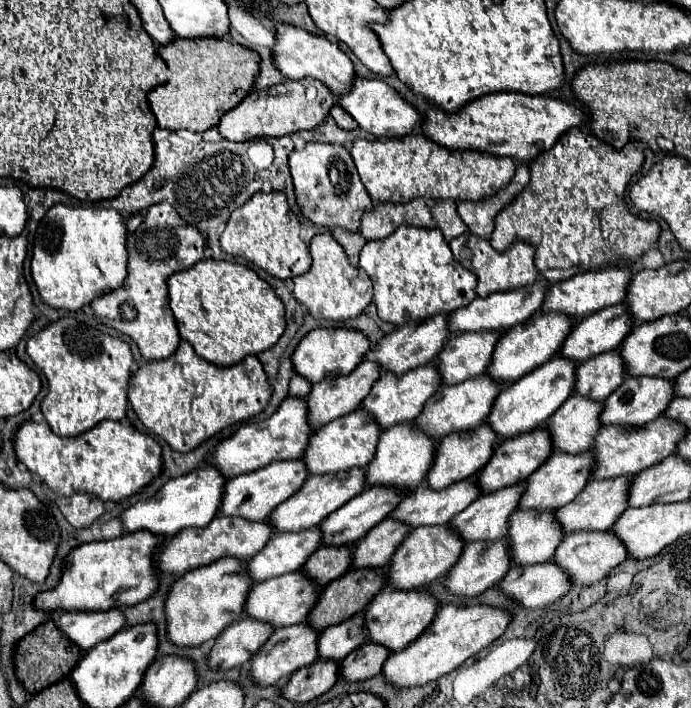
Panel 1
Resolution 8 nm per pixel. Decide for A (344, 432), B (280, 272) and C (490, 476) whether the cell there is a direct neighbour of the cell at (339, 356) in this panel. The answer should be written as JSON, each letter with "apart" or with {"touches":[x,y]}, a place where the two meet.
{"A":"apart","B":"apart","C":"apart"}

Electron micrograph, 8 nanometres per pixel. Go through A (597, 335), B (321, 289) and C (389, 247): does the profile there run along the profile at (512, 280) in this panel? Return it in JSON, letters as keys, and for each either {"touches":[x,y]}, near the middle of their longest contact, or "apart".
{"A":"apart","B":"apart","C":{"touches":[464,267]}}

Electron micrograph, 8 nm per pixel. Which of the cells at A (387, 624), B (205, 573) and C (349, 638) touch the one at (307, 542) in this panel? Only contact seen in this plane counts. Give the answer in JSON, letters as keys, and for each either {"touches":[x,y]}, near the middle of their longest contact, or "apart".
{"A":"apart","B":{"touches":[246,573]},"C":"apart"}

